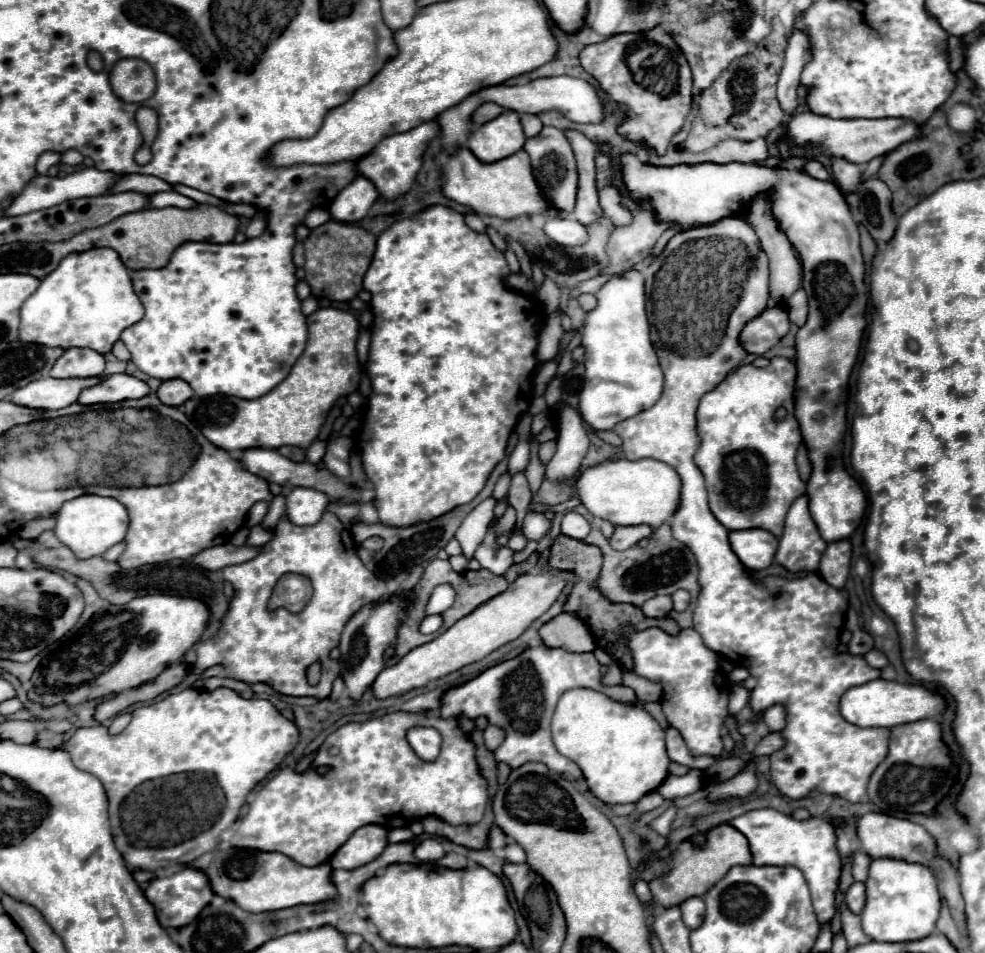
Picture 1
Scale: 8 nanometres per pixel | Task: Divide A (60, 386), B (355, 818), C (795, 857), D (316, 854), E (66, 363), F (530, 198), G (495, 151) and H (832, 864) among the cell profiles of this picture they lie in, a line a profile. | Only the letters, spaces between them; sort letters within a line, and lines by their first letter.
A
B D
C H
E
F
G

